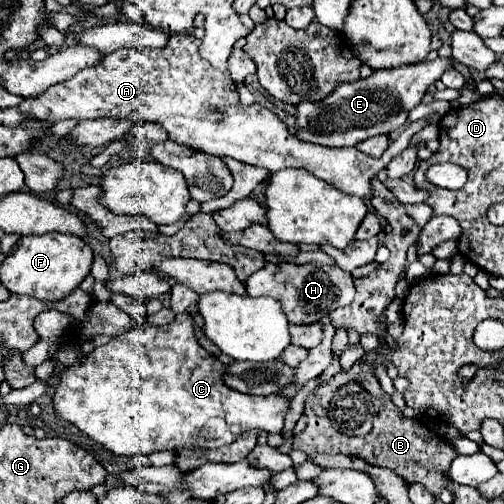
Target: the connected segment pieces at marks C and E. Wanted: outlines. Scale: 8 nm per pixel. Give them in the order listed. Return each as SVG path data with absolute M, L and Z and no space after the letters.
M178 314L168 326L164 328L156 328L156 326L140 326L140 328L134 328L130 332L124 332L116 338L112 338L108 344L102 344L102 346L96 346L88 356L84 356L78 364L72 364L72 366L66 366L62 372L60 372L60 382L56 386L56 392L54 392L54 412L58 418L74 424L82 434L90 436L94 442L102 444L104 448L112 450L114 454L118 456L136 456L136 454L152 454L152 452L158 452L158 450L176 450L176 448L220 448L220 446L226 446L230 442L234 442L240 434L244 434L246 430L264 430L264 432L282 432L284 428L284 416L288 414L288 400L286 398L280 398L280 396L266 396L266 398L258 398L258 396L250 396L250 394L242 394L242 392L236 392L232 388L228 388L224 384L224 364L220 360L216 360L214 356L210 356L204 348L200 348L196 336L194 336L194 324L192 324L192 316L190 314Z
M436 58L426 64L420 62L414 66L374 70L374 74L366 80L360 78L352 84L340 84L322 102L300 102L296 106L296 136L320 146L344 148L356 146L358 142L378 134L390 134L408 122L408 112L422 102L428 86L440 80L446 68L452 68L450 62L452 58Z

